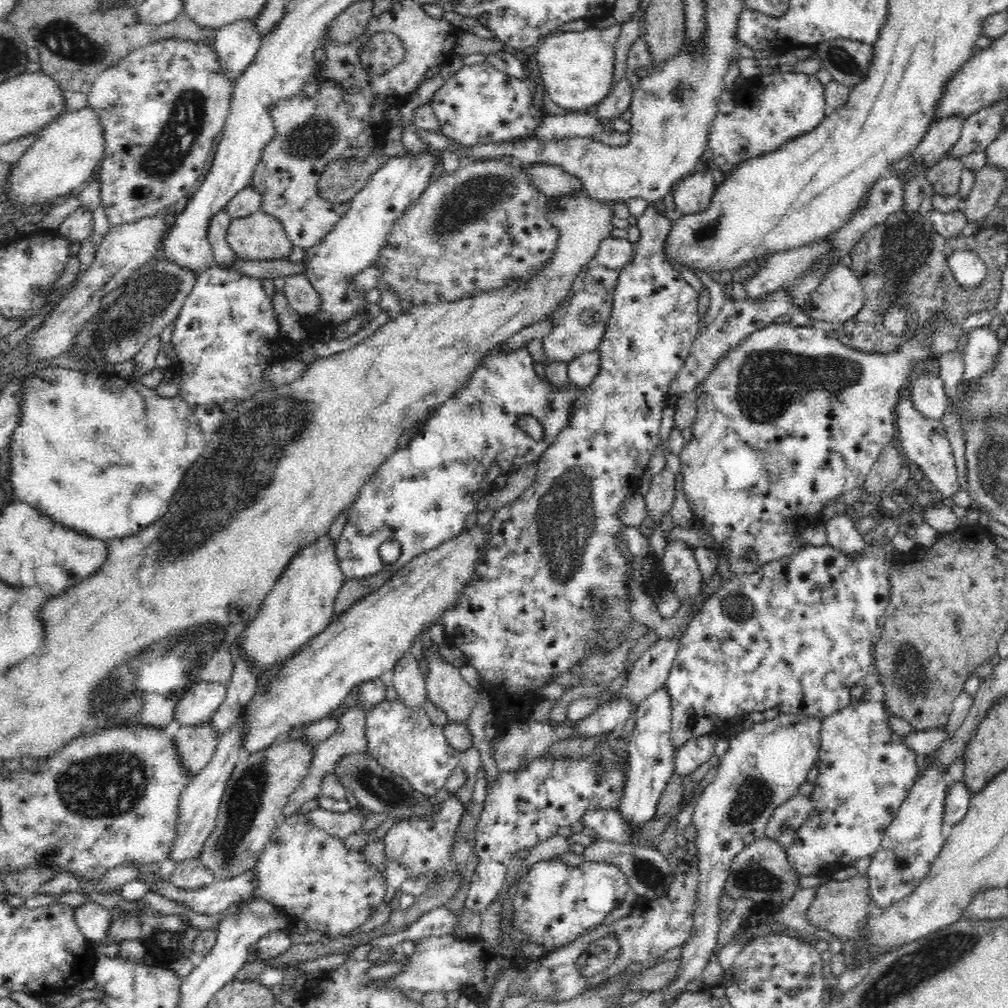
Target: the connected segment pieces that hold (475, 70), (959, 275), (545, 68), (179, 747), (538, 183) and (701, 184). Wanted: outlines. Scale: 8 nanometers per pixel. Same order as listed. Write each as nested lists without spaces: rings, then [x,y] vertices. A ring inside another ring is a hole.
[[[490,63],[465,64],[455,72],[442,87],[433,94],[429,104],[438,118],[439,132],[464,147],[501,143],[512,139],[531,136],[533,130],[543,121],[544,113],[532,104],[532,92],[524,81],[494,68]]]
[[[954,250],[947,260],[951,276],[962,289],[976,289],[987,277],[986,263],[975,253]]]
[[[616,22],[610,28],[592,28],[580,32],[552,33],[536,52],[536,60],[545,93],[560,108],[586,111],[604,100],[612,89],[614,76],[614,52],[618,44],[622,24]]]
[[[210,722],[182,725],[179,728],[174,737],[174,745],[180,761],[193,778],[212,762],[218,741],[218,733]]]
[[[548,163],[522,165],[531,183],[548,197],[580,194],[584,189],[583,182],[561,166]]]
[[[710,169],[690,174],[675,186],[673,200],[676,210],[680,215],[691,215],[703,211],[710,206],[715,188]]]

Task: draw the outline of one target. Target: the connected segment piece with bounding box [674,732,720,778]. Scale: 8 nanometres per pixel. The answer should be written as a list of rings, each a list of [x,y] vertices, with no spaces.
[[[712,732],[702,736],[692,737],[674,753],[675,773],[685,778],[702,764],[714,756],[714,746],[719,739],[719,732]]]

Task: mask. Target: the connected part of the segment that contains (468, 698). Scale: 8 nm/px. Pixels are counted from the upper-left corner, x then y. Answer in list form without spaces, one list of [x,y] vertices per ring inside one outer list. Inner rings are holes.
[[[435,647],[426,652],[426,659],[428,661],[428,674],[425,676],[427,698],[446,713],[449,723],[464,723],[476,706],[477,689],[468,685],[460,675],[460,669],[442,659],[435,652]]]

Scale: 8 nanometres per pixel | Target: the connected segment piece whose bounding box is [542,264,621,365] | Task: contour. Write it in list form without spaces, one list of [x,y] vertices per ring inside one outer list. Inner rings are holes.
[[[594,264],[589,267],[584,278],[584,288],[571,301],[565,318],[551,333],[542,339],[545,365],[549,363],[570,363],[572,360],[593,352],[600,346],[601,338],[606,333],[606,324],[614,310],[614,292],[621,270],[612,270]]]

